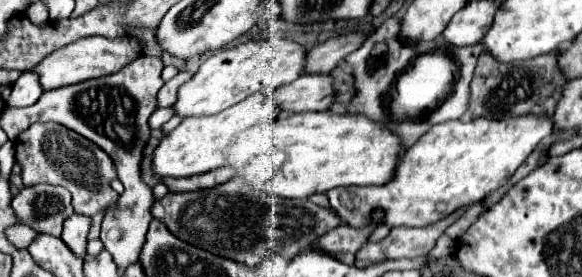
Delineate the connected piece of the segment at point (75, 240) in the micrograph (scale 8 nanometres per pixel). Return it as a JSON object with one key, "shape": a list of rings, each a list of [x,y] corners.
{"shape":[[[73,214],[73,216],[67,218],[65,224],[63,224],[63,236],[61,236],[61,240],[63,240],[71,250],[75,250],[77,256],[85,256],[89,228],[91,228],[91,218],[89,218],[89,216]]]}

